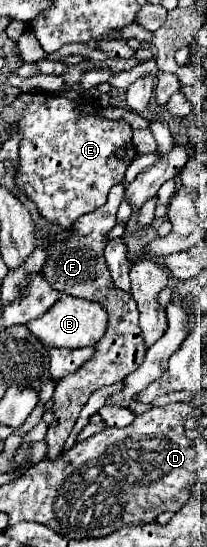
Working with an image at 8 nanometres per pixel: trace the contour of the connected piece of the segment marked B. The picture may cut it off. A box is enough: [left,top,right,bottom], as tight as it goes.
[27,295,107,347]

